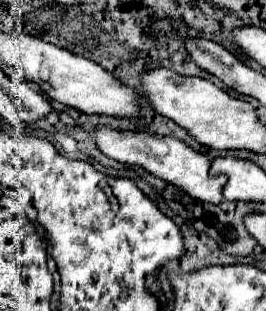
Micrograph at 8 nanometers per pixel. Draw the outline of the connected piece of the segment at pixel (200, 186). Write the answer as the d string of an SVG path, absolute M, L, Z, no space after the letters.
M84 126L88 132L94 134L94 140L102 154L108 158L114 158L122 164L132 164L132 166L142 166L150 174L158 176L164 182L170 182L172 186L178 186L182 192L186 192L194 200L202 200L206 204L218 204L224 202L222 186L226 184L226 174L212 176L210 174L210 156L194 152L190 146L186 146L182 140L172 138L172 136L158 136L158 134L148 134L148 132L118 132L110 130L104 126Z

